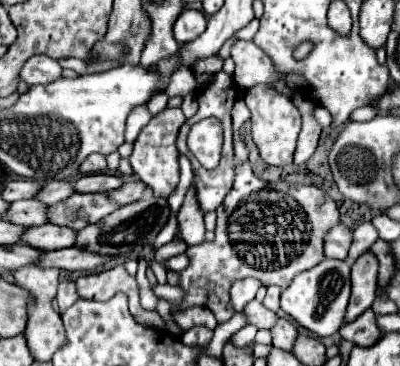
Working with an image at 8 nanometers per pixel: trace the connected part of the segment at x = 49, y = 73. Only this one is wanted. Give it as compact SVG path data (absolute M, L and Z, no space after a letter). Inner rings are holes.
M32 56L20 72L20 80L24 80L26 84L48 84L60 76L60 64L56 60L50 60L48 56Z

